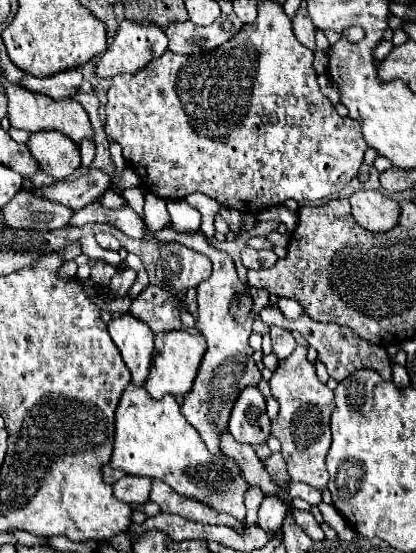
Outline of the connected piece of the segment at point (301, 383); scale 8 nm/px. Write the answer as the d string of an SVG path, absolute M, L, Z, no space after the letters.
M297 346L295 352L281 360L273 378L269 380L271 394L279 402L281 410L275 420L271 420L271 434L281 442L281 454L287 464L287 472L293 482L305 482L319 490L327 488L327 468L325 456L331 446L331 430L329 418L335 408L333 392L319 382L315 374L315 366L307 360L307 348Z

